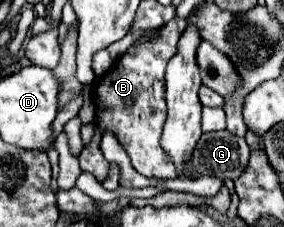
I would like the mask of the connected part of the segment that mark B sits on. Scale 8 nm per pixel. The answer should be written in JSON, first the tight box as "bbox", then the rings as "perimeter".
{"bbox":[78,19,188,181],"perimeter":[[[172,19],[170,23],[162,25],[158,35],[154,39],[144,39],[142,41],[142,49],[132,49],[132,53],[124,53],[120,59],[114,61],[112,69],[94,83],[92,87],[92,103],[96,107],[96,123],[94,123],[94,137],[92,141],[82,149],[78,161],[80,161],[80,169],[86,173],[92,173],[96,177],[96,181],[104,181],[108,177],[110,171],[110,163],[108,167],[104,167],[104,155],[100,151],[100,139],[106,131],[110,131],[120,145],[124,145],[124,149],[128,151],[130,159],[132,159],[132,167],[148,177],[148,179],[172,179],[176,177],[174,165],[164,157],[164,151],[160,147],[160,135],[162,135],[162,125],[166,121],[166,103],[164,103],[164,69],[166,63],[172,59],[172,55],[176,55],[176,47],[178,47],[178,39],[180,35],[186,31],[188,21],[186,19]]]}

